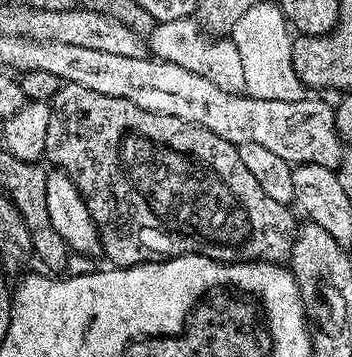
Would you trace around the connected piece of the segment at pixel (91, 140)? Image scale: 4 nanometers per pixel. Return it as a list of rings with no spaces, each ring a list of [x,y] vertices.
[[[60,84],[55,97],[49,104],[49,132],[45,135],[45,157],[52,161],[56,170],[67,174],[67,177],[77,187],[77,191],[85,199],[89,207],[89,215],[99,232],[99,248],[102,256],[107,256],[112,266],[120,269],[132,269],[135,265],[146,265],[152,259],[166,259],[169,257],[183,257],[186,253],[208,257],[214,261],[274,261],[283,263],[291,256],[291,245],[297,232],[297,222],[288,206],[277,203],[277,199],[269,199],[265,191],[261,191],[261,183],[253,179],[253,175],[241,163],[238,148],[230,145],[221,135],[213,135],[200,125],[189,123],[185,119],[177,119],[173,115],[150,113],[133,103],[129,99],[113,99],[109,95],[101,95],[101,91],[89,91],[89,87],[80,85]]]

